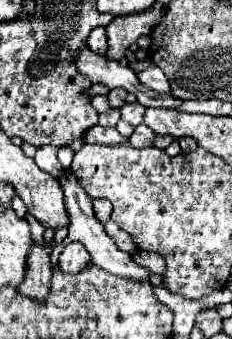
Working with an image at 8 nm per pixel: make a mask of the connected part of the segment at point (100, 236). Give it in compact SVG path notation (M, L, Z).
M67 172L67 176L61 178L59 182L61 182L63 192L65 192L65 208L67 208L67 214L69 214L69 220L71 220L71 222L69 222L69 236L65 238L65 242L79 240L79 242L87 248L87 252L91 254L91 262L93 262L95 266L99 266L99 268L111 272L111 274L129 276L129 278L137 278L137 280L147 278L147 272L149 272L149 270L143 268L143 266L139 266L139 264L135 264L135 262L131 260L131 256L129 256L127 252L121 252L121 250L115 246L115 242L105 234L103 224L101 224L101 222L95 218L95 214L93 214L91 198L85 194L81 182L79 182L77 178L73 178L71 172Z

